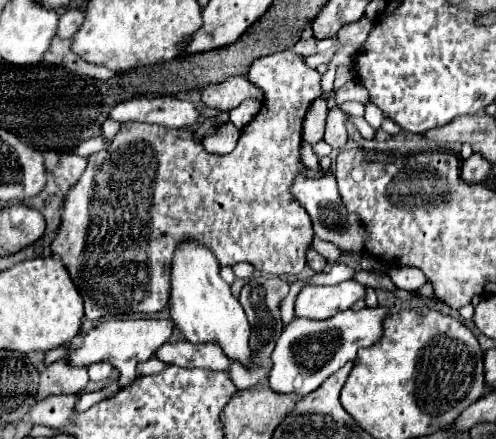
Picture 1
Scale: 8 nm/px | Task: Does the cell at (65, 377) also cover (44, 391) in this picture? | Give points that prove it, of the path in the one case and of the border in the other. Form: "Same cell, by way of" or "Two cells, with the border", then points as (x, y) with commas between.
Same cell, by way of (52, 379)

